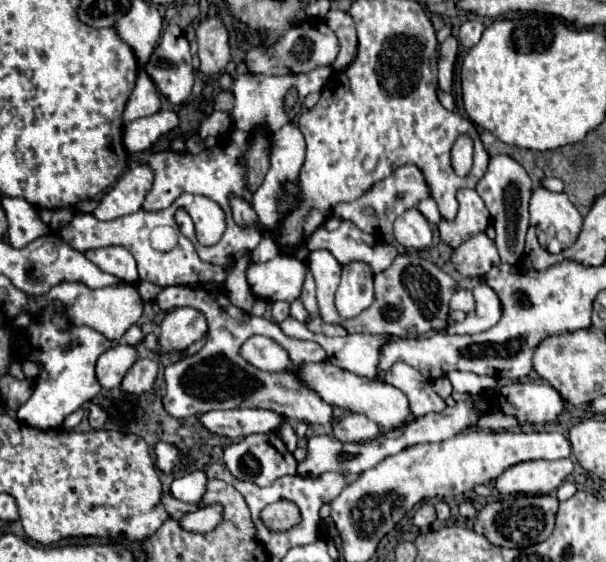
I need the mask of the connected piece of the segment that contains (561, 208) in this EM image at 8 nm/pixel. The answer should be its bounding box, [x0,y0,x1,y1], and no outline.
[529,186,583,254]

